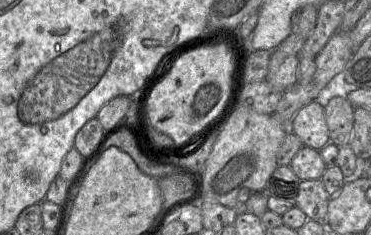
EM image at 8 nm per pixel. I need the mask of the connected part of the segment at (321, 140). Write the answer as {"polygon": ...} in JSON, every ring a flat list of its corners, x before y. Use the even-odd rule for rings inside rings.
{"polygon":[[313,100,302,107,289,124,292,131,303,143,316,150,321,150,330,143,323,100]]}

